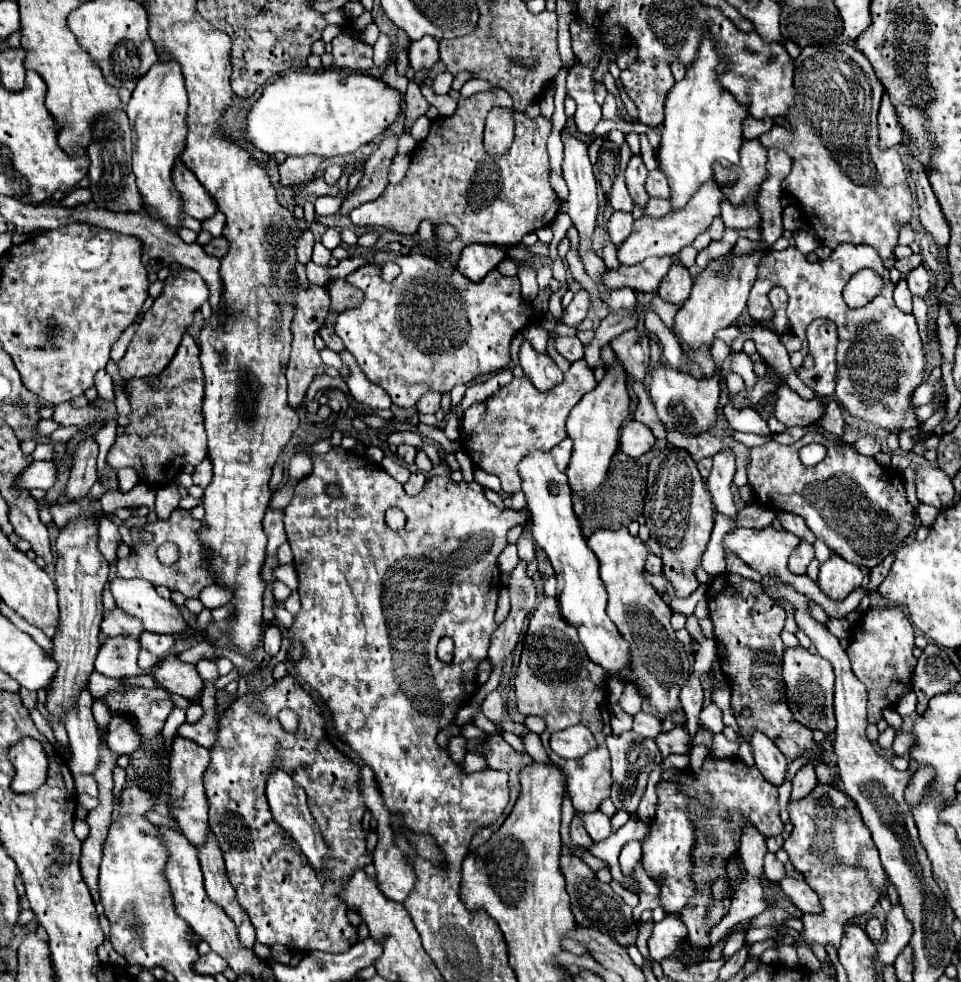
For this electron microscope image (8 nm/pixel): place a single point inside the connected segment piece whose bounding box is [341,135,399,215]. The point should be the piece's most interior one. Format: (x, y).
(374, 181)

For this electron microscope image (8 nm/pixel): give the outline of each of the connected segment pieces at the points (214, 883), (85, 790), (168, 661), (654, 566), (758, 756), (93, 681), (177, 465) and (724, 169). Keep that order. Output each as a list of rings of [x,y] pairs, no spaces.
[[[209,833],[207,843],[199,847],[199,863],[201,863],[201,871],[203,871],[203,879],[205,879],[205,891],[207,891],[209,899],[213,903],[217,903],[231,917],[231,921],[237,927],[237,935],[239,935],[241,945],[247,949],[253,949],[255,929],[235,899],[233,885],[229,883],[227,873],[225,873],[221,849],[217,847],[217,839],[213,839],[211,833]]]
[[[92,775],[76,776],[74,777],[74,782],[75,789],[78,792],[78,794],[88,794],[91,797],[98,797],[98,786]]]
[[[169,653],[161,657],[159,663],[153,665],[149,675],[157,685],[165,687],[171,693],[183,695],[189,701],[203,689],[203,679],[199,677],[195,665],[183,663],[177,653]]]
[[[651,553],[651,555],[647,557],[645,569],[647,569],[647,573],[651,573],[651,575],[663,575],[663,561],[661,561],[657,555]]]
[[[753,731],[753,735],[749,737],[749,745],[753,749],[755,765],[765,775],[765,779],[769,779],[773,785],[781,785],[787,773],[785,755],[761,731]]]
[[[95,670],[91,674],[91,677],[89,677],[88,689],[91,692],[93,699],[105,697],[105,692],[123,691],[119,679],[106,677]]]
[[[185,335],[171,363],[153,377],[129,379],[125,395],[131,403],[129,425],[117,435],[107,455],[107,465],[115,471],[131,467],[141,481],[151,485],[171,483],[185,463],[199,465],[207,457],[207,439],[203,429],[205,379],[199,363],[199,345]]]
[[[759,139],[743,141],[741,161],[735,167],[731,163],[717,163],[715,181],[721,187],[733,207],[741,207],[745,203],[757,205],[761,183],[767,179],[767,149]]]

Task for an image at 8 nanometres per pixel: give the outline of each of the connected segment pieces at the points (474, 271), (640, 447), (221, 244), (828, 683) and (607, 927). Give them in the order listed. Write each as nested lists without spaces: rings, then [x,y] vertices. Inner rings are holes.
[[[469,245],[461,251],[461,259],[457,269],[469,281],[481,281],[489,271],[493,271],[501,259],[505,259],[505,251],[501,247],[485,247],[485,245]]]
[[[629,421],[621,429],[621,451],[633,459],[639,459],[643,453],[647,453],[655,445],[655,437],[651,429],[643,423]]]
[[[217,237],[217,239],[211,239],[203,249],[205,249],[209,255],[221,259],[221,257],[227,255],[227,251],[229,251],[229,243],[227,243],[225,237]]]
[[[785,647],[783,651],[783,681],[785,681],[785,697],[789,711],[793,717],[809,729],[819,729],[829,733],[835,729],[835,715],[833,715],[833,665],[827,663],[817,653],[811,653],[805,647]]]
[[[563,855],[561,857],[561,871],[563,871],[565,881],[567,881],[567,893],[571,897],[571,911],[575,915],[577,925],[599,929],[601,933],[609,935],[621,947],[635,945],[637,933],[639,933],[639,925],[633,919],[633,909],[611,889],[611,885],[609,883],[601,883],[595,877],[595,871],[591,871],[575,855]]]

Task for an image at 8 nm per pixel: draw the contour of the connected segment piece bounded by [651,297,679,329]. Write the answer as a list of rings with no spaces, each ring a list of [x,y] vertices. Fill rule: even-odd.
[[[653,297],[651,309],[661,317],[661,321],[663,321],[669,329],[673,327],[673,317],[675,317],[675,313],[677,313],[679,307],[673,307],[671,303],[665,303],[665,301],[661,301],[659,297]]]

